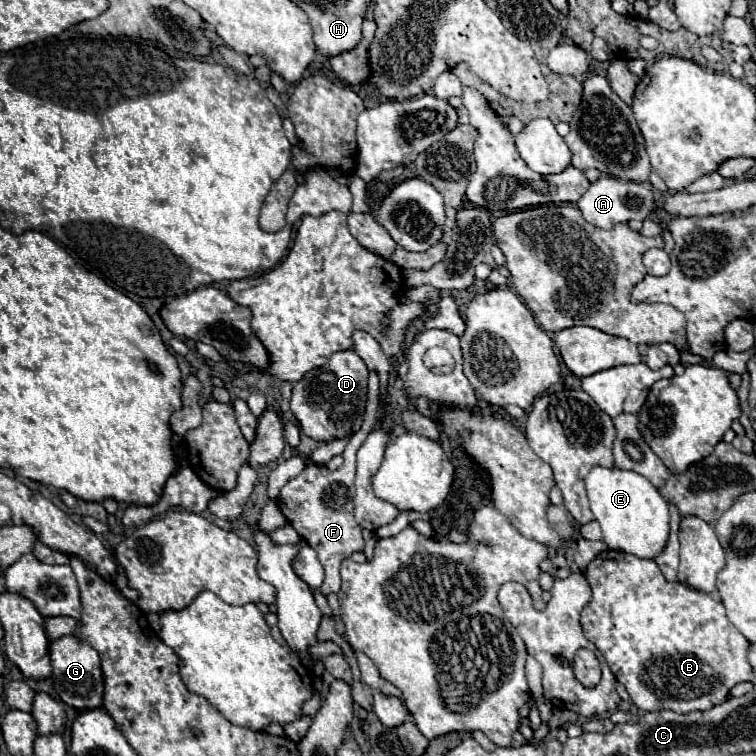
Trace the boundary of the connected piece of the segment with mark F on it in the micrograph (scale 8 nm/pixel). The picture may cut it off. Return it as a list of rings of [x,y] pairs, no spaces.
[[[371,373],[369,385],[367,385],[367,407],[365,407],[363,423],[361,423],[361,429],[349,439],[349,443],[343,451],[343,459],[345,459],[343,465],[337,471],[329,471],[327,467],[305,467],[305,471],[299,477],[291,479],[281,489],[279,499],[277,499],[281,513],[295,527],[295,531],[317,551],[319,561],[323,563],[325,581],[319,589],[323,595],[339,591],[339,587],[341,587],[341,575],[339,575],[341,561],[351,557],[355,551],[363,551],[363,547],[365,547],[361,527],[357,525],[357,521],[353,517],[355,453],[361,447],[361,443],[365,441],[365,437],[369,435],[369,431],[373,429],[373,425],[377,421],[377,409],[379,409],[379,381],[377,381],[375,373]]]

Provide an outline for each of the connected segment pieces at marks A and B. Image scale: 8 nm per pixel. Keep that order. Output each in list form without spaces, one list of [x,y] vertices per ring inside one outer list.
[[[603,175],[595,183],[589,185],[589,189],[577,201],[577,207],[587,223],[601,227],[601,229],[611,229],[613,225],[627,223],[631,219],[637,219],[637,221],[647,219],[647,215],[653,211],[653,191],[643,183],[621,181],[617,177]]]
[[[621,551],[599,553],[587,565],[583,577],[593,591],[591,601],[581,611],[583,633],[603,653],[611,673],[625,685],[631,701],[641,711],[707,711],[713,705],[727,701],[733,685],[753,681],[755,671],[747,661],[749,641],[731,625],[723,603],[717,597],[683,583],[669,583],[655,561],[643,561]]]

